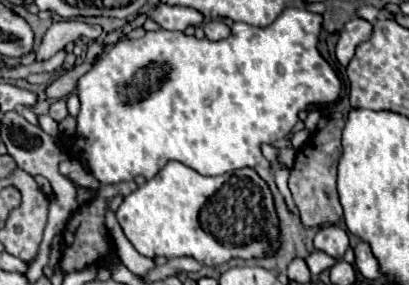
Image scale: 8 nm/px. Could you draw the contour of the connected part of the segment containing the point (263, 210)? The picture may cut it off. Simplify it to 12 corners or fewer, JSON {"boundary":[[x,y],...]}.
{"boundary":[[168,162],[116,218],[148,258],[218,266],[278,246],[252,168]]}

